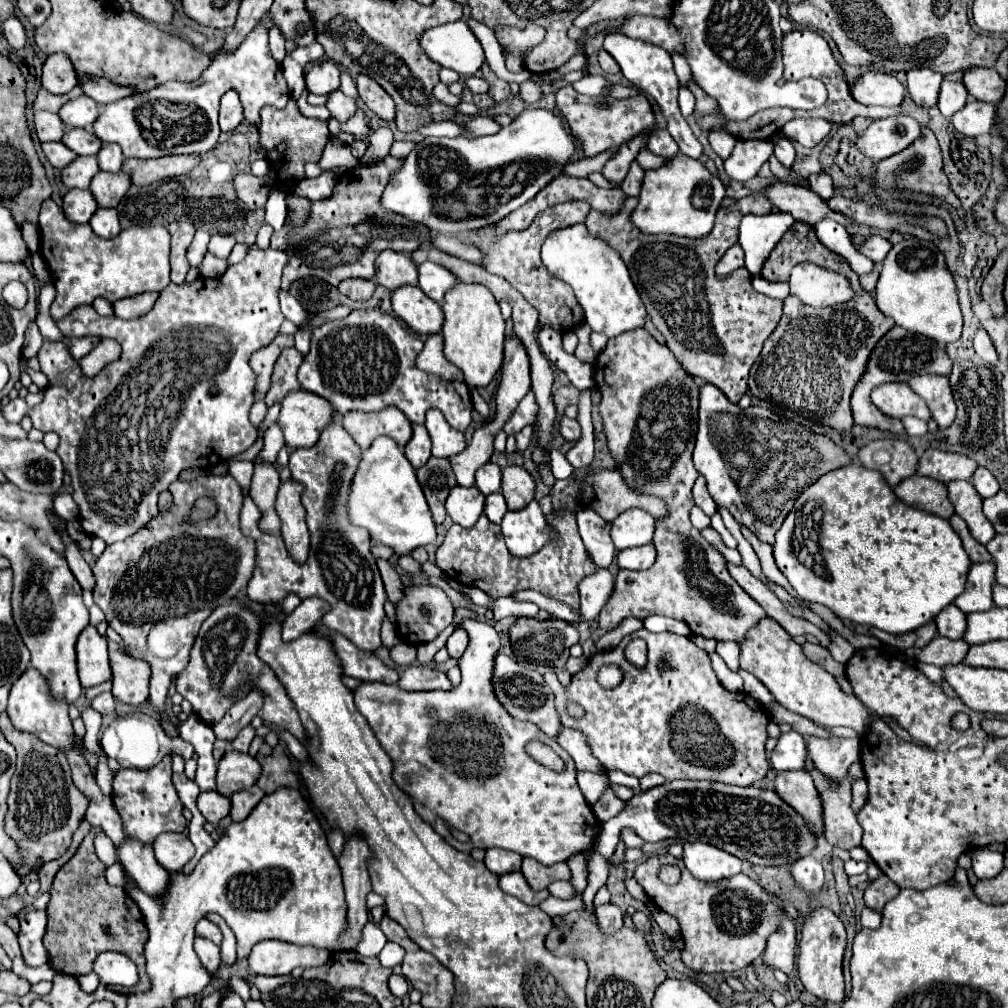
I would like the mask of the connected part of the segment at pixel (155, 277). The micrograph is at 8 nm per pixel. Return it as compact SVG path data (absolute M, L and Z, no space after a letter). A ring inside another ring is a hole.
M46 200L40 210L40 234L42 234L42 256L46 260L50 278L56 286L56 298L50 306L50 316L54 320L64 318L76 306L92 304L94 298L106 298L108 302L116 302L128 296L136 296L142 292L162 292L170 284L170 232L164 226L132 226L122 230L116 238L98 238L90 224L74 224L66 220L64 212L54 200Z

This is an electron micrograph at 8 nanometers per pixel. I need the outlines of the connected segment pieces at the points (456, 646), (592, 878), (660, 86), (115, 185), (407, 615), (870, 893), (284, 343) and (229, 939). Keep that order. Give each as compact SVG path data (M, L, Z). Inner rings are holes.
M456 628L454 634L448 638L448 644L446 644L450 656L452 656L454 660L458 660L458 658L464 654L466 646L468 646L468 634L466 634L466 630L464 630L464 628Z
M594 852L594 854L590 856L590 860L588 860L588 886L586 886L584 894L582 894L582 898L584 898L584 902L586 902L586 908L588 908L590 912L594 912L594 904L592 904L594 894L596 894L602 886L606 886L608 868L610 868L610 862L608 862L604 856L600 856L598 852Z
M616 32L614 34L606 34L606 38L604 38L604 50L614 56L614 60L618 62L622 74L634 86L638 86L642 92L648 92L660 104L662 114L668 120L668 132L676 140L676 144L680 146L680 152L684 152L686 156L692 156L692 158L700 158L704 154L702 144L692 134L690 126L686 124L686 120L684 120L684 116L680 114L680 108L678 108L678 78L674 74L670 54L664 48L656 46L656 44L648 44L644 40L630 38L630 36L616 34Z
M98 172L92 178L90 192L94 194L98 206L102 208L116 208L122 196L130 188L130 176L126 172Z
M420 584L420 586L406 586L404 588L404 598L396 604L396 628L400 638L406 642L418 646L434 640L446 626L452 624L454 618L454 606L450 598L444 594L444 590L434 588L430 584ZM404 628L404 630L402 630Z
M880 876L876 882L872 882L866 892L864 892L864 900L866 900L866 906L872 908L872 910L882 910L884 904L892 898L896 898L898 894L898 886L888 878L888 876Z
M278 334L267 347L261 348L250 358L250 366L256 372L256 394L264 396L268 392L274 364L280 352L290 346L294 346L294 338Z
M208 914L208 920L218 924L220 930L222 930L222 944L220 944L221 961L226 964L232 964L236 961L236 937L234 932L230 930L230 926L220 918L218 914Z

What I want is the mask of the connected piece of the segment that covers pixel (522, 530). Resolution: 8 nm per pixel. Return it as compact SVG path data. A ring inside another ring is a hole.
M530 502L524 510L506 512L502 520L502 536L512 556L530 556L554 538L538 502Z

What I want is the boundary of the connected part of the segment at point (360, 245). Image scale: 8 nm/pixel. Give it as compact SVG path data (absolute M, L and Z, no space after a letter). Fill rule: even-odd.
M384 156L374 164L360 164L350 170L350 174L340 178L340 184L334 190L334 196L328 200L312 202L312 216L304 228L294 228L292 238L288 226L272 234L270 246L280 248L288 254L288 264L282 274L282 288L288 290L290 284L302 276L316 276L326 280L332 286L338 286L348 278L366 278L372 280L374 260L382 250L402 250L412 254L418 248L434 248L434 232L422 224L414 224L406 216L396 216L380 208L380 196L388 180L402 168L404 160L394 156Z

